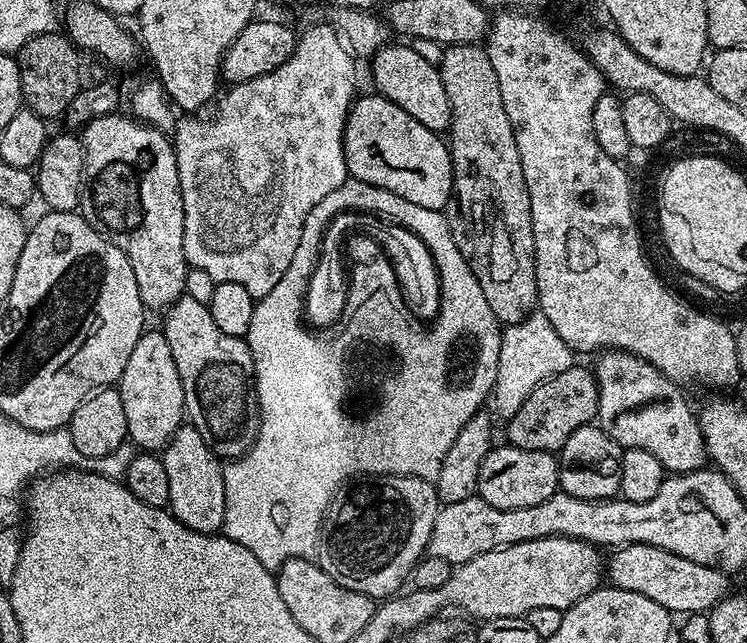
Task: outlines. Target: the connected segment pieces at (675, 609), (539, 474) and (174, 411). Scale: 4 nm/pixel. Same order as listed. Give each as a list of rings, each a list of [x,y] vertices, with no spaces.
[[[628,544],[625,548],[615,549],[606,560],[606,576],[611,587],[622,590],[634,590],[634,594],[646,594],[653,602],[658,602],[666,611],[673,614],[707,614],[722,597],[729,595],[729,577],[710,566],[698,566],[698,562],[690,562],[690,558],[682,558],[678,554],[670,554],[670,550],[662,550],[649,544]]]
[[[493,447],[482,462],[482,470],[478,470],[476,495],[481,500],[502,510],[518,510],[518,506],[538,506],[555,494],[560,487],[560,466],[553,453],[503,447]]]
[[[145,330],[140,335],[130,362],[126,362],[126,370],[122,370],[118,387],[122,407],[126,409],[128,440],[137,449],[159,453],[186,420],[182,378],[178,378],[178,366],[174,366],[174,354],[170,354],[170,342],[166,342],[163,331]]]

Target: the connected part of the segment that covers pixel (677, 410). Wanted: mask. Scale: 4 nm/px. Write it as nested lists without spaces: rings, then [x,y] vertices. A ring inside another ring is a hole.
[[[604,350],[595,360],[598,424],[620,444],[621,449],[637,448],[654,454],[668,474],[697,472],[709,463],[708,447],[697,413],[694,408],[692,412],[676,383],[650,366],[650,362],[629,352]]]

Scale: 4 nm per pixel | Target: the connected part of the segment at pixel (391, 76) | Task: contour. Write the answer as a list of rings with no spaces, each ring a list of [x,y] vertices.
[[[388,42],[384,47],[375,52],[371,57],[372,80],[376,83],[375,91],[384,96],[394,106],[402,106],[410,118],[418,118],[422,126],[426,126],[431,132],[444,134],[452,127],[452,115],[450,114],[450,98],[446,98],[446,86],[442,86],[442,78],[437,65],[426,62],[422,54],[414,46],[404,42]]]

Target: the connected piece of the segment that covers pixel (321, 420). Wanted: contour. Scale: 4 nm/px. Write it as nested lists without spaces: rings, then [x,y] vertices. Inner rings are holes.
[[[351,178],[344,180],[338,190],[326,194],[326,198],[306,214],[306,222],[302,222],[302,238],[298,238],[298,250],[286,274],[282,274],[278,286],[274,286],[270,294],[256,300],[254,318],[250,318],[246,339],[254,362],[254,391],[260,425],[251,448],[243,456],[229,459],[223,465],[226,486],[223,535],[246,546],[246,550],[250,550],[250,554],[270,570],[282,567],[287,560],[311,557],[320,543],[324,515],[332,497],[346,482],[365,474],[417,476],[435,482],[438,470],[442,470],[442,458],[446,458],[446,450],[454,446],[458,430],[462,430],[468,419],[485,407],[487,396],[494,395],[495,415],[507,420],[518,412],[541,382],[573,367],[572,349],[558,337],[558,332],[544,314],[533,311],[522,322],[507,325],[502,332],[501,324],[488,324],[489,310],[482,286],[478,286],[478,278],[474,278],[474,270],[470,270],[466,258],[460,256],[454,234],[450,234],[448,217],[441,209],[418,206],[407,198],[398,198],[394,190],[382,190],[382,186]],[[356,212],[369,212],[369,217],[400,224],[404,228],[423,226],[424,239],[421,241],[430,250],[436,273],[440,276],[440,314],[427,326],[413,318],[406,309],[403,292],[391,265],[388,268],[360,268],[360,272],[356,272],[355,282],[349,283],[345,291],[344,312],[341,311],[336,326],[338,334],[323,340],[320,337],[323,335],[310,331],[306,323],[304,295],[320,261],[324,235],[333,220]],[[464,336],[478,342],[478,349],[485,354],[490,348],[488,338],[501,336],[496,350],[498,362],[494,364],[496,380],[493,389],[484,386],[483,371],[474,378],[467,378],[468,388],[448,388],[452,350]]]

